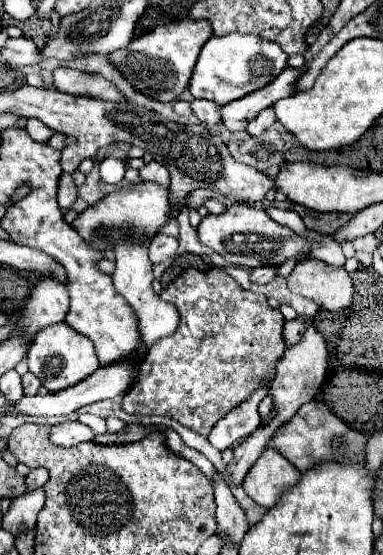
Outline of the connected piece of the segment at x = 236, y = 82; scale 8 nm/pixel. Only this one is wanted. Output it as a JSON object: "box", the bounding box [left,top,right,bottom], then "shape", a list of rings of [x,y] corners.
{"box":[190,33,288,105],"shape":[[[230,33],[224,37],[212,37],[200,51],[198,63],[190,79],[190,93],[194,99],[210,99],[220,105],[242,99],[244,95],[262,89],[270,83],[282,69],[288,65],[288,55],[272,41],[266,41],[256,35],[238,35]]]}

